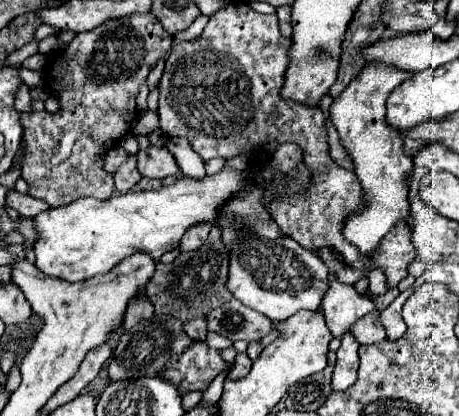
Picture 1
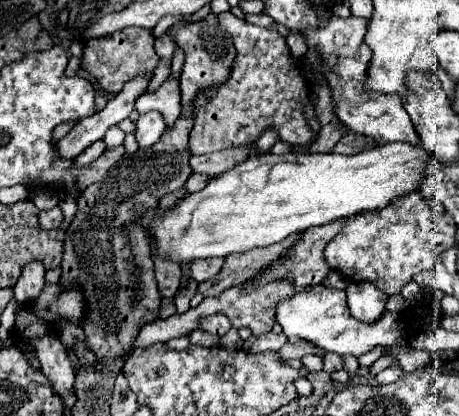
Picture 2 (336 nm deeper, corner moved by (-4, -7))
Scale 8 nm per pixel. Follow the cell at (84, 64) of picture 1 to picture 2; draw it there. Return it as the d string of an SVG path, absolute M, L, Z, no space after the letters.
M126 27L108 37L88 39L84 43L82 69L88 71L92 77L96 77L96 81L102 85L105 91L118 93L124 87L124 83L128 83L136 75L154 73L158 61L160 61L160 57L154 51L152 31L140 29L140 27Z

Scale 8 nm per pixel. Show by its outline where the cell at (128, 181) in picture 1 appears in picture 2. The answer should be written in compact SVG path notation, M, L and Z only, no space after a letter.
M150 111L146 115L140 115L136 123L136 141L140 149L152 147L164 133L166 133L166 125L160 113Z

